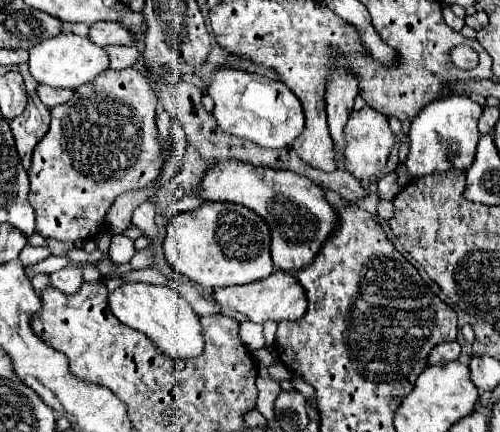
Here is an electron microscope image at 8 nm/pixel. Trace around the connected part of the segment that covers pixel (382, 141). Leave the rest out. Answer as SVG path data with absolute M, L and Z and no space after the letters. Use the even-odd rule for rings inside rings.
M365 105L361 111L351 113L345 135L347 135L347 147L343 151L345 169L351 171L357 179L371 179L371 177L381 175L381 171L387 163L387 157L395 145L395 137L389 127L389 119L383 113Z

